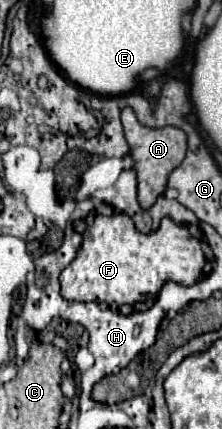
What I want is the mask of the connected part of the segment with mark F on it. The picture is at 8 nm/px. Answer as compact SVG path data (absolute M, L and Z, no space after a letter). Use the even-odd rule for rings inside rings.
M124 213L112 217L96 215L94 223L82 233L82 247L76 259L62 271L62 297L70 301L98 301L108 305L134 305L144 295L158 295L166 281L194 285L204 267L200 241L190 235L186 225L176 225L170 217L154 233L140 233Z

